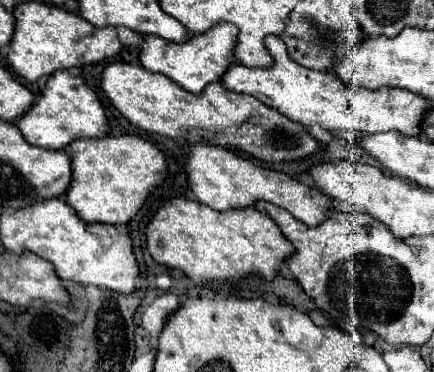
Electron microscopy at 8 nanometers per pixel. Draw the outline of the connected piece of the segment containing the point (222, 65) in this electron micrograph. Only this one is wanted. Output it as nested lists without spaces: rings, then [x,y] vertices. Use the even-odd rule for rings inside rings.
[[[232,23],[216,25],[202,35],[190,37],[186,43],[172,43],[162,37],[146,35],[142,53],[140,53],[140,61],[142,61],[144,69],[148,69],[152,73],[162,73],[162,75],[170,77],[174,83],[178,83],[182,89],[198,95],[204,91],[206,85],[220,81],[222,75],[234,63],[232,49],[236,47],[236,37],[238,37],[238,27]]]

